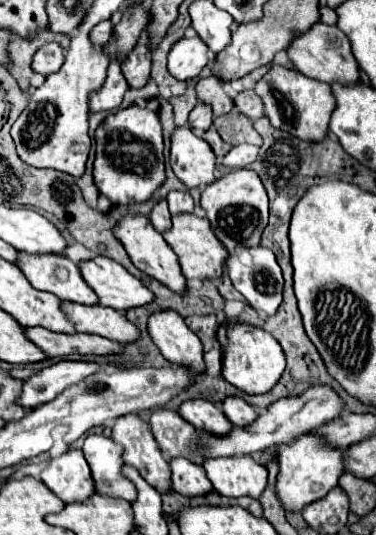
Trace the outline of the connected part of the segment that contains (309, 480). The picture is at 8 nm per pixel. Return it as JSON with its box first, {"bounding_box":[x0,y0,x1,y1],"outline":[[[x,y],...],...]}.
{"bounding_box":[277,433,345,511],"outline":[[[307,433],[293,443],[285,445],[279,455],[279,475],[277,475],[277,495],[285,509],[301,511],[303,505],[317,501],[329,493],[345,471],[345,449],[335,447],[319,433]]]}

